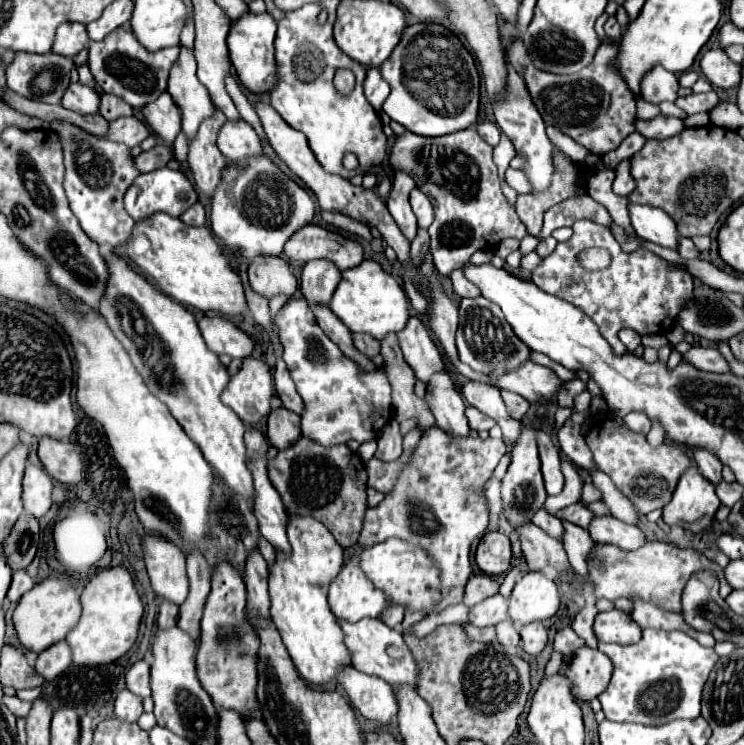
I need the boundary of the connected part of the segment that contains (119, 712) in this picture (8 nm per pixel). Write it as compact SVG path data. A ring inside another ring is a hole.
M123 689L115 699L115 717L127 723L135 723L141 717L141 713L143 713L141 699L131 691Z

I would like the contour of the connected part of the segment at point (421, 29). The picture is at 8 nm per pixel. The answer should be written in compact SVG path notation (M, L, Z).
M409 25L401 43L381 65L381 75L391 87L391 95L385 99L383 111L415 135L449 135L467 129L477 121L479 71L463 39L443 25Z

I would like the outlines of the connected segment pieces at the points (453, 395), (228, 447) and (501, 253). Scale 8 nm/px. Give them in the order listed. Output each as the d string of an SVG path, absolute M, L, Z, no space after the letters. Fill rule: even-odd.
M443 371L431 379L429 395L429 409L437 419L437 427L441 427L451 437L467 437L471 433L465 417L465 403L461 393L455 389L451 377Z
M111 257L107 259L107 265L109 283L105 291L107 297L101 303L101 315L109 329L129 353L149 391L169 407L171 415L189 439L199 445L215 473L229 485L229 489L243 495L253 505L255 489L245 445L247 425L221 403L223 387L227 387L227 381L231 379L227 367L215 353L211 353L211 349L207 349L195 317L183 305L157 291L123 259Z
M506 238L498 244L496 255L505 260L507 255L518 249L519 246L519 240L513 238Z

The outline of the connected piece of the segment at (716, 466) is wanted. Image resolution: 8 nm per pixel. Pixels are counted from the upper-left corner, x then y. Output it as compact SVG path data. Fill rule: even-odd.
M695 449L695 463L697 463L699 471L711 483L717 485L721 481L721 467L723 467L723 463L715 457L715 453L709 453L707 449Z

